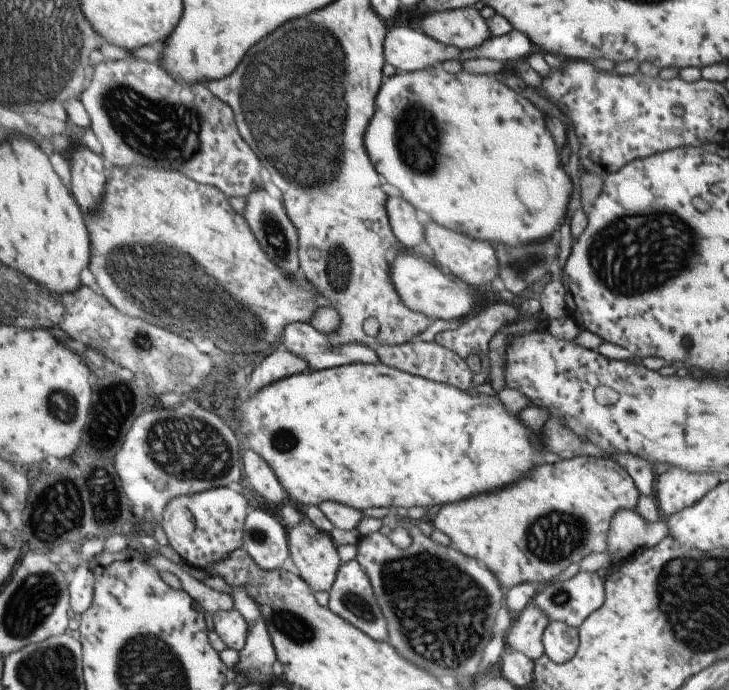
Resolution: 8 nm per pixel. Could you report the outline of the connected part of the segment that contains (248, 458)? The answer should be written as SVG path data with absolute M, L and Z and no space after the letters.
M251 448L245 450L243 455L245 478L247 482L250 482L250 487L269 502L286 504L288 492L268 460L265 460L260 452L255 452Z

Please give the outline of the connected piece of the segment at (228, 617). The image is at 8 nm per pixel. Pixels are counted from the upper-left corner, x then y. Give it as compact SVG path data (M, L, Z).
M239 610L217 611L213 614L213 626L228 648L241 652L248 643L250 624Z

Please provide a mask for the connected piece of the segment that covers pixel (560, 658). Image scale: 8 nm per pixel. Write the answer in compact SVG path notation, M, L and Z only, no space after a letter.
M561 621L550 622L544 632L544 645L547 656L558 664L573 660L580 647L578 628Z

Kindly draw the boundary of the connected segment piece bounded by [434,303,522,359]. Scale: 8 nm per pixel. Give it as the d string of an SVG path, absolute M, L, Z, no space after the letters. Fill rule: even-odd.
M513 304L485 305L462 326L441 331L434 340L465 359L469 354L487 355L488 343L501 330L501 326L516 322L521 316L519 308Z

